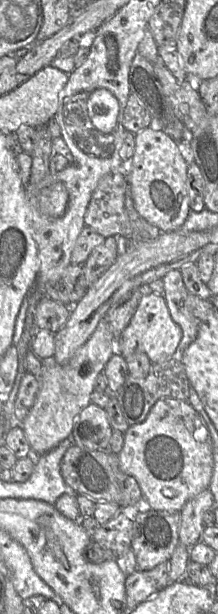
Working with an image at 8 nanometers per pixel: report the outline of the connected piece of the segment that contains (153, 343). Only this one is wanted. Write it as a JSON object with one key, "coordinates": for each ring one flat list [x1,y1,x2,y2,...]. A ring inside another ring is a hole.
{"coordinates":[[148,293,142,296,128,326,116,338,116,351,123,357,135,352,144,352,152,364,156,364,177,356,177,349,182,335,181,327,171,318,164,296]]}

